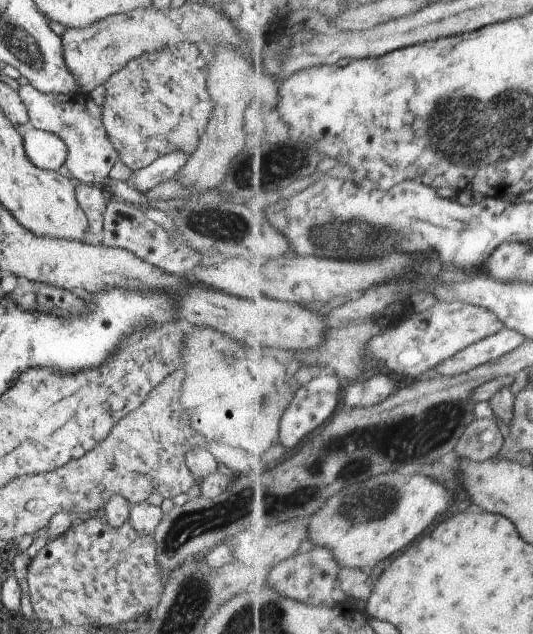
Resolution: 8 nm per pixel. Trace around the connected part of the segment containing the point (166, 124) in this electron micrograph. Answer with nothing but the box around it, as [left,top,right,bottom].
[101,43,216,172]

